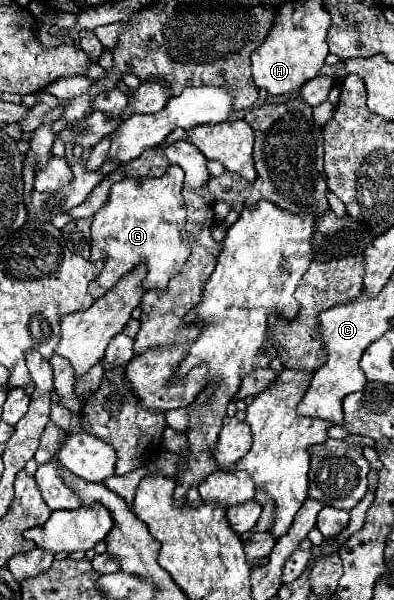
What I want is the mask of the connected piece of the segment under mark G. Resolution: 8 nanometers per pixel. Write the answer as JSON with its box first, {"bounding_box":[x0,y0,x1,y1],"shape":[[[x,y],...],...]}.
{"bounding_box":[91,165,189,291],"shape":[[[177,165],[169,167],[163,177],[157,177],[157,179],[149,179],[149,177],[133,177],[131,179],[129,177],[111,187],[109,201],[105,203],[103,209],[99,209],[95,213],[93,223],[91,223],[91,239],[93,239],[91,241],[91,257],[103,255],[103,263],[105,263],[103,271],[95,279],[95,283],[99,287],[111,289],[113,285],[117,285],[117,281],[121,277],[125,277],[125,273],[131,273],[133,267],[139,263],[147,265],[147,277],[145,277],[145,287],[143,287],[145,291],[149,291],[149,289],[165,291],[169,281],[173,277],[177,277],[181,265],[189,257],[189,245],[183,245],[183,241],[185,241],[185,205],[183,205],[181,187],[183,187],[183,171]]]}

